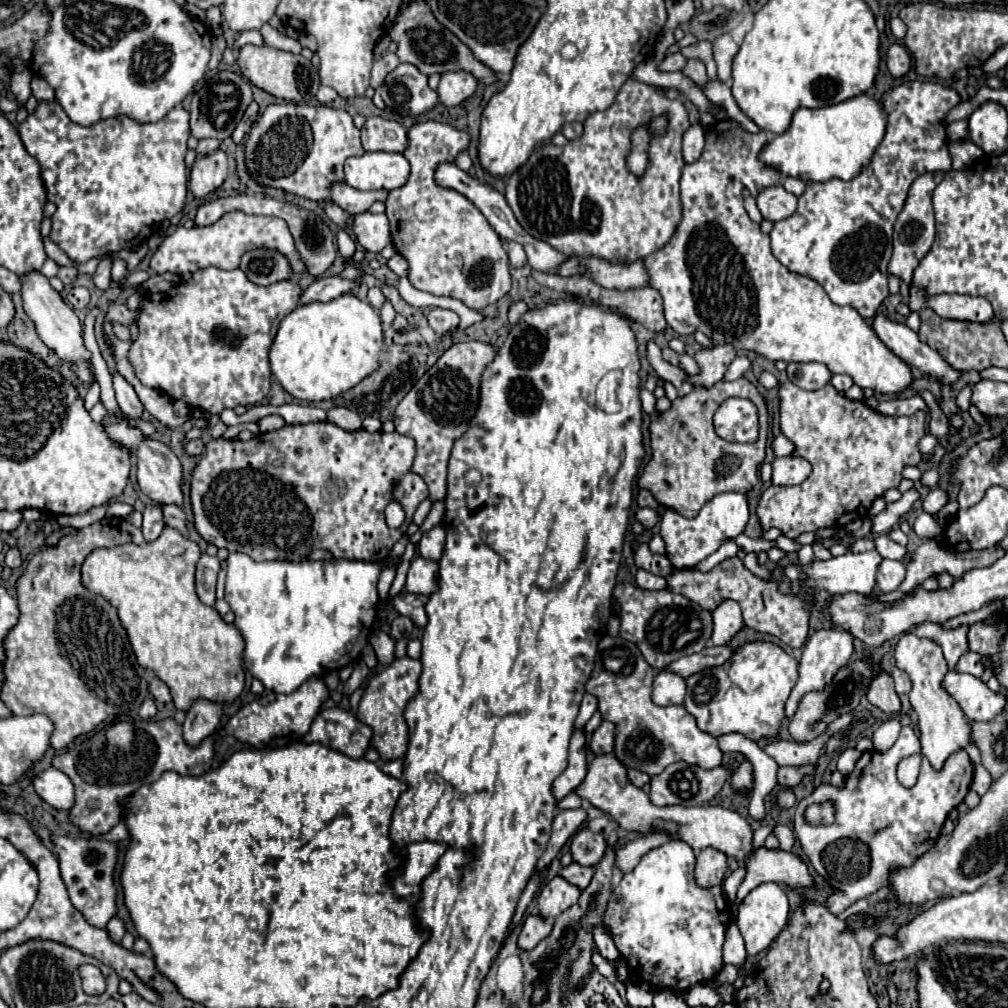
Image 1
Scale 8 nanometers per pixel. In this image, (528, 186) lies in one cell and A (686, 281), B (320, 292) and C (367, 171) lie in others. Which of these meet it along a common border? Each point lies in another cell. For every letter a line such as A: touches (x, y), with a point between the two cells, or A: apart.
A: touches (679, 216)
B: apart
C: apart

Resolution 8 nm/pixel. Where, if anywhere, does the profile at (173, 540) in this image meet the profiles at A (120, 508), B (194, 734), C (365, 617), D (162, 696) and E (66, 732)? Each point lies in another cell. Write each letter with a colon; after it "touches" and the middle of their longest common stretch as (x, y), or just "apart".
A: apart
B: touches (203, 698)
C: touches (243, 643)
D: touches (164, 684)
E: touches (110, 602)

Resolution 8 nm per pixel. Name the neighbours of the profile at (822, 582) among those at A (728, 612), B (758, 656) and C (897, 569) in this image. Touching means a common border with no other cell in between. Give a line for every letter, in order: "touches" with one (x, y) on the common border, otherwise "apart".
A: apart
B: apart
C: touches (875, 574)

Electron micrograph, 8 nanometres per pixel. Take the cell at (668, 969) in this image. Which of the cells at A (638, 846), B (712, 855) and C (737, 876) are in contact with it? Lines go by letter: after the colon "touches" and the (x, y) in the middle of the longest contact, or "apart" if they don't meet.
A: touches (644, 854)
B: touches (696, 881)
C: touches (724, 896)

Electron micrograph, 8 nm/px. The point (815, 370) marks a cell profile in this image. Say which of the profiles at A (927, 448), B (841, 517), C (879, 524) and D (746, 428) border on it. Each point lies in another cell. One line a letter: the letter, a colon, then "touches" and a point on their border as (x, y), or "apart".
A: apart
B: touches (806, 388)
C: apart
D: apart

